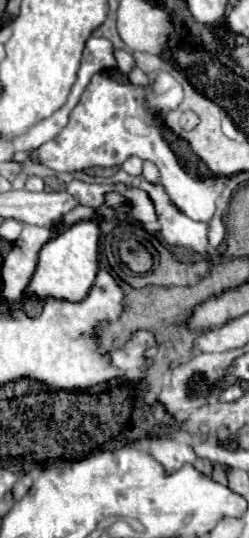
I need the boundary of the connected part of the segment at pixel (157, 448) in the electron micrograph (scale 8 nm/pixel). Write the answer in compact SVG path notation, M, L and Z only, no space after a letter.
M154 440L150 448L152 456L164 466L164 472L178 472L184 464L192 464L198 472L212 476L214 462L208 458L200 458L188 444L180 444L174 440Z

